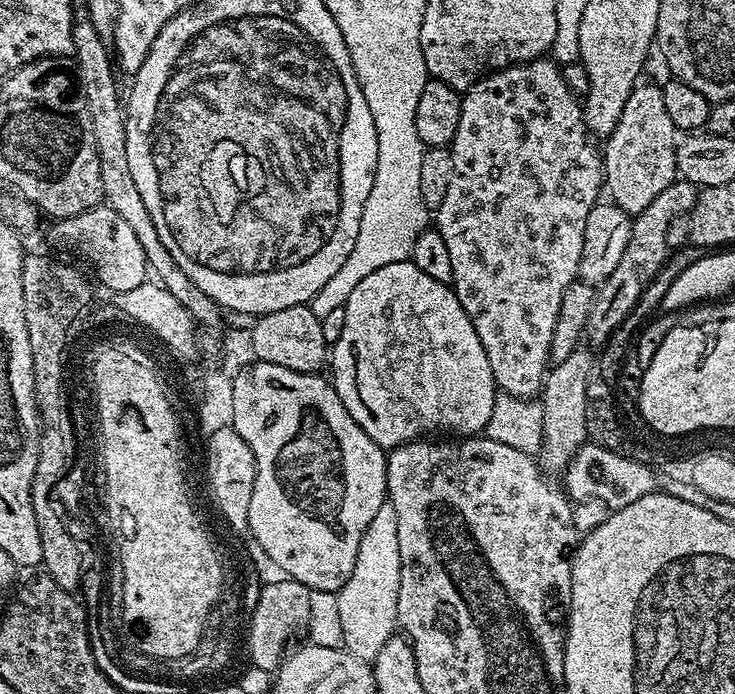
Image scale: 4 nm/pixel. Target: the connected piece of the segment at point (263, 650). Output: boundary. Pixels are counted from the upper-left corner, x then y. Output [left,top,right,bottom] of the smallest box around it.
[247,578,312,673]

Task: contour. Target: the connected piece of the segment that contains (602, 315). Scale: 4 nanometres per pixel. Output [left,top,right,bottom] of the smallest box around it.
[585,178,697,345]

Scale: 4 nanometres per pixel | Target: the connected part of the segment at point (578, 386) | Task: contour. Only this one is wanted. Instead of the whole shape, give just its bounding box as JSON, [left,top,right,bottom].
[538,346,594,473]

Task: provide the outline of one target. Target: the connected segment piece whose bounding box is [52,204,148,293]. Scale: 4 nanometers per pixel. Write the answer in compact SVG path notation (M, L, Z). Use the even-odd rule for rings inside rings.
M96 205L69 219L59 220L52 227L53 236L72 246L81 257L96 262L118 262L118 266L99 266L95 271L111 293L133 290L147 279L148 267L142 244L135 237L134 230L107 205Z

